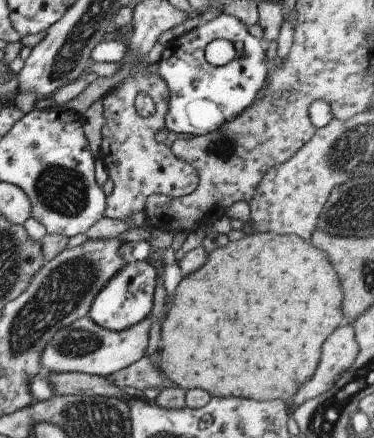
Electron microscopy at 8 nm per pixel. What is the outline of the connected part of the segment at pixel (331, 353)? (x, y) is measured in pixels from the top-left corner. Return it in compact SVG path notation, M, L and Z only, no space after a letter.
M343 323L336 327L324 342L324 350L320 354L320 362L316 366L314 376L311 376L308 382L304 382L294 394L294 402L289 404L292 410L305 400L326 392L338 377L350 368L358 349L352 326Z

